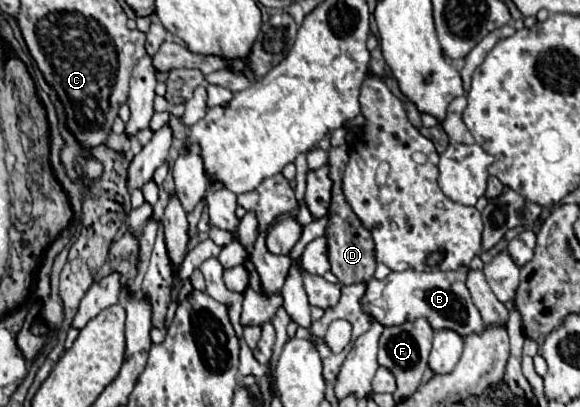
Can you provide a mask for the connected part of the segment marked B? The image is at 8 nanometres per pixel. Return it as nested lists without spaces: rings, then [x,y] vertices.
[[[468,267],[454,269],[454,271],[436,271],[436,273],[418,273],[418,271],[402,271],[402,273],[390,273],[384,281],[370,279],[364,301],[364,311],[378,321],[384,327],[402,325],[404,321],[416,321],[424,317],[432,329],[452,329],[460,333],[460,337],[472,335],[472,333],[484,333],[486,325],[480,317],[480,311],[470,299],[468,287],[464,277],[468,275]]]

